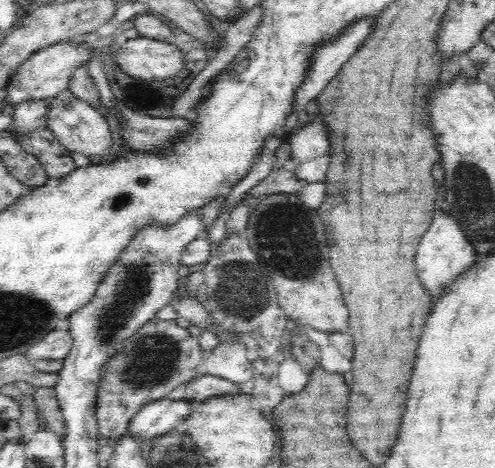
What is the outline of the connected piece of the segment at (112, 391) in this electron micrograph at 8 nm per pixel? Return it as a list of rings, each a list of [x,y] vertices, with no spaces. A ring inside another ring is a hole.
[[[154,318],[151,321],[148,321],[148,324],[144,324],[144,326],[140,328],[140,330],[136,332],[131,339],[126,340],[126,342],[122,344],[120,352],[116,352],[116,356],[112,356],[112,360],[108,360],[108,364],[106,364],[103,371],[100,372],[100,377],[102,377],[102,380],[100,380],[99,383],[100,390],[98,390],[98,394],[96,394],[96,418],[99,425],[99,438],[112,439],[115,441],[118,440],[127,431],[127,425],[132,418],[134,418],[143,407],[146,407],[150,402],[167,398],[174,390],[178,389],[180,385],[185,385],[186,383],[191,382],[198,377],[202,377],[203,375],[216,376],[220,379],[228,380],[234,384],[244,384],[253,378],[253,362],[248,359],[247,349],[240,340],[235,340],[234,342],[223,342],[215,349],[213,353],[206,355],[206,353],[202,353],[202,349],[200,349],[200,344],[197,338],[194,338],[194,336],[188,332],[188,329],[178,326],[175,320],[160,320],[158,318]]]

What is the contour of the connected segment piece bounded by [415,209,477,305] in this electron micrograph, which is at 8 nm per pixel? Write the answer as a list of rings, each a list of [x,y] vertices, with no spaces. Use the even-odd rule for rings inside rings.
[[[443,209],[432,210],[432,222],[430,230],[424,232],[419,242],[415,255],[416,274],[420,276],[420,281],[424,284],[432,305],[438,302],[438,298],[444,294],[444,290],[472,264],[477,262],[476,251],[472,248],[471,241],[467,239],[462,228],[451,213],[444,213]]]

